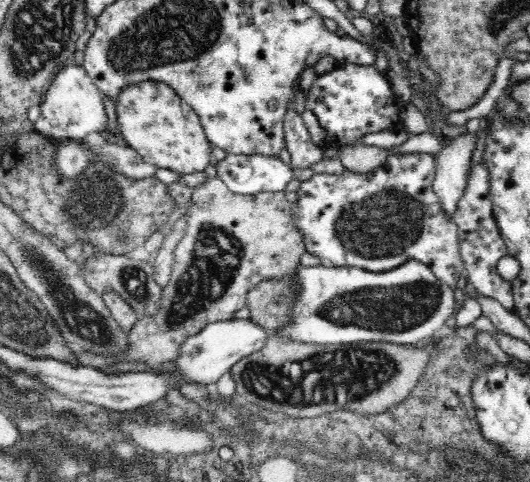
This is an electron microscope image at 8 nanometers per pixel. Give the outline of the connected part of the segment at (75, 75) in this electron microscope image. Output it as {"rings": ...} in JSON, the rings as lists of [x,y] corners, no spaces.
{"rings":[[[65,65],[54,77],[50,88],[46,90],[44,100],[39,104],[41,116],[34,122],[33,131],[52,140],[76,139],[82,141],[92,132],[106,128],[106,110],[102,103],[102,91],[83,66]]]}

